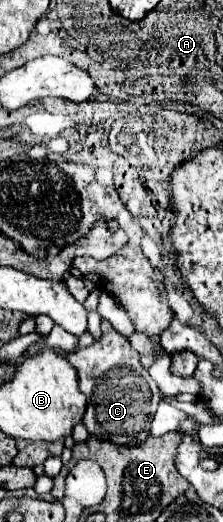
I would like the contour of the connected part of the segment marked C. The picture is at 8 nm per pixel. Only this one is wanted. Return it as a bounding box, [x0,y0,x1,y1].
[67,320,163,446]

